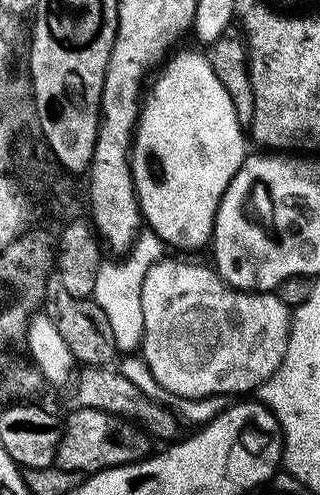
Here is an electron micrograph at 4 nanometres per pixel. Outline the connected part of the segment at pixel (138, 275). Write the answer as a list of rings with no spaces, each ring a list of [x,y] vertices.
[[[148,230],[138,233],[137,242],[127,257],[119,262],[104,261],[96,274],[95,290],[92,299],[107,314],[111,322],[112,334],[120,353],[135,352],[144,340],[145,326],[143,324],[142,286],[149,273],[149,268],[164,259],[165,243],[157,235]]]

